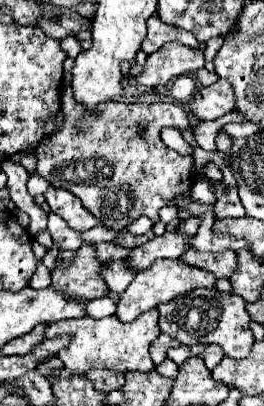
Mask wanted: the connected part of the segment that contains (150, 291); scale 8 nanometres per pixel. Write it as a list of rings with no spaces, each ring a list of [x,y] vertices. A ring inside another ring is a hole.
[[[180,259],[156,260],[152,266],[138,272],[134,276],[134,280],[130,282],[130,286],[120,294],[120,298],[116,302],[116,316],[120,322],[132,322],[142,312],[156,308],[162,302],[174,300],[174,298],[182,296],[184,292],[190,292],[194,288],[214,288],[214,282],[216,280],[210,280],[210,272],[202,272],[200,268],[186,266],[180,262]],[[200,278],[204,278],[204,280],[200,280]]]

